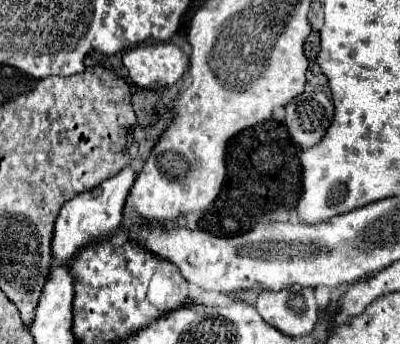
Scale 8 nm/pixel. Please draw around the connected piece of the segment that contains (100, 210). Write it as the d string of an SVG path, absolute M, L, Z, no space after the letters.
M127 166L121 172L117 172L115 176L103 180L97 188L81 192L73 200L63 204L63 208L57 216L57 222L55 222L51 268L57 268L59 264L67 264L79 248L83 248L83 246L95 242L99 236L119 228L119 224L123 220L123 206L125 206L125 200L127 200L127 194L129 194L133 182L135 182L135 172Z

